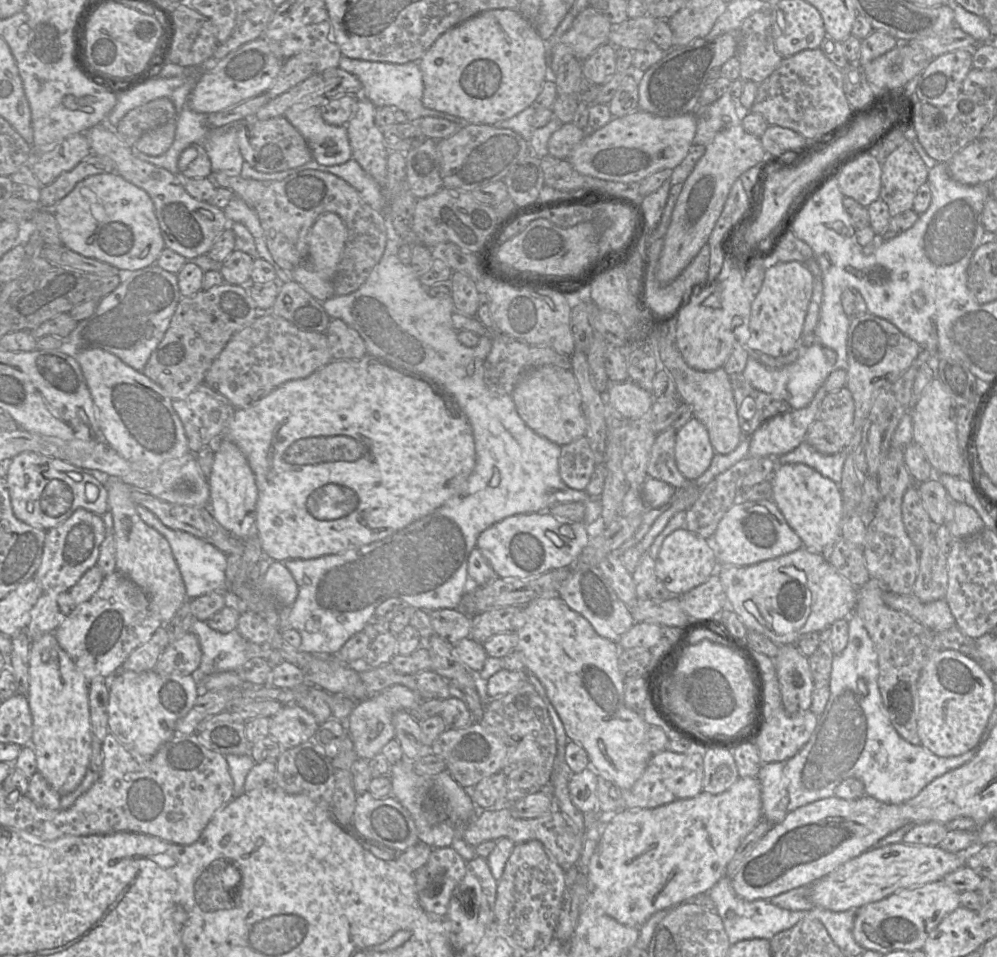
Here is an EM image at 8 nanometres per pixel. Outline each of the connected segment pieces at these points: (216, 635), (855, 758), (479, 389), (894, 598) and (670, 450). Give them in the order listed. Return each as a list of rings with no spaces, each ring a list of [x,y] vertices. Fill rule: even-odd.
[[[195,619],[191,630],[196,635],[202,651],[199,668],[191,675],[195,679],[205,676],[236,671],[247,659],[248,642],[235,629],[228,633],[221,633],[212,629],[207,621]]]
[[[852,614],[848,618],[848,643],[846,648],[839,654],[834,655],[832,661],[832,670],[830,675],[830,697],[826,704],[826,707],[822,714],[818,716],[818,724],[812,733],[808,742],[797,752],[793,757],[782,761],[775,761],[762,764],[757,778],[760,782],[761,786],[761,800],[762,800],[762,818],[765,817],[769,820],[772,825],[780,823],[784,820],[784,818],[790,813],[791,811],[795,810],[796,808],[806,805],[808,803],[814,802],[819,799],[828,798],[834,795],[834,791],[836,787],[845,779],[847,778],[857,778],[864,784],[865,788],[865,795],[871,796],[876,800],[886,803],[886,804],[901,804],[904,802],[909,801],[910,799],[916,797],[922,789],[924,789],[929,783],[931,783],[934,779],[944,775],[945,773],[959,768],[960,766],[964,765],[965,763],[969,762],[979,751],[980,744],[967,753],[955,756],[955,757],[940,757],[933,754],[929,749],[925,748],[922,745],[913,745],[906,740],[904,740],[895,730],[893,727],[887,709],[885,708],[880,689],[878,686],[878,676],[879,676],[879,666],[878,666],[878,655],[876,649],[874,647],[874,643],[871,640],[868,632],[866,631],[861,619]]]
[[[386,216],[385,220],[386,227],[386,246],[384,253],[380,261],[375,265],[375,267],[370,272],[366,281],[354,292],[347,295],[334,295],[333,297],[320,302],[324,307],[326,313],[331,319],[341,319],[347,323],[350,327],[355,329],[360,336],[363,338],[366,346],[366,351],[368,355],[378,356],[390,360],[398,365],[401,365],[415,373],[420,373],[430,380],[430,382],[437,387],[437,389],[442,390],[448,396],[450,396],[459,409],[464,413],[468,419],[474,437],[475,452],[476,452],[476,462],[472,473],[469,475],[467,480],[462,484],[462,486],[440,507],[429,513],[428,515],[412,522],[408,526],[392,533],[386,538],[359,547],[354,547],[347,549],[338,554],[324,555],[318,558],[312,559],[291,559],[280,561],[293,576],[298,593],[294,603],[291,606],[291,614],[289,616],[289,627],[296,630],[301,636],[301,646],[299,649],[308,653],[328,653],[330,655],[336,655],[341,647],[357,632],[363,631],[365,625],[375,618],[375,609],[379,604],[389,598],[399,598],[404,604],[412,606],[414,609],[422,609],[425,611],[440,610],[440,609],[457,609],[464,592],[470,585],[467,566],[468,558],[471,551],[477,547],[477,538],[481,532],[489,528],[491,525],[502,521],[503,519],[513,516],[516,514],[528,514],[535,512],[548,512],[549,509],[559,503],[569,503],[569,502],[582,502],[585,506],[585,517],[583,523],[589,525],[596,521],[602,512],[602,506],[599,498],[594,498],[590,496],[584,490],[576,490],[568,487],[560,477],[559,474],[559,457],[561,454],[561,446],[547,440],[536,434],[531,428],[529,428],[526,423],[519,416],[515,403],[512,396],[509,394],[498,394],[491,392],[484,383],[484,362],[489,355],[492,348],[493,336],[485,335],[481,336],[479,343],[475,347],[466,347],[458,340],[458,332],[452,323],[452,314],[454,311],[454,302],[452,296],[444,298],[435,298],[429,295],[426,287],[422,285],[419,277],[414,273],[409,265],[403,264],[398,257],[398,250],[400,246],[404,243],[404,240],[396,232],[391,218]],[[309,620],[318,621],[318,630],[316,632],[310,632],[307,630],[307,622]]]
[[[884,593],[883,600],[891,609],[910,616],[934,632],[943,632],[957,627],[945,599],[923,603],[914,595]]]
[[[669,426],[657,434],[647,465],[647,477],[662,480],[677,490],[684,488],[689,481],[687,481],[676,466],[676,432],[677,430],[673,426]]]

